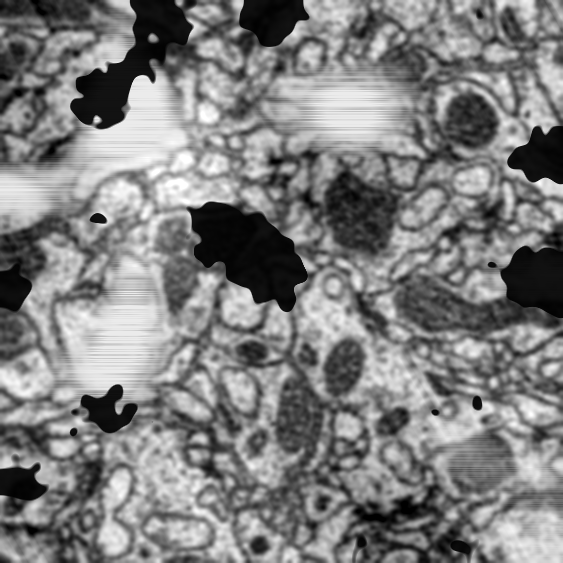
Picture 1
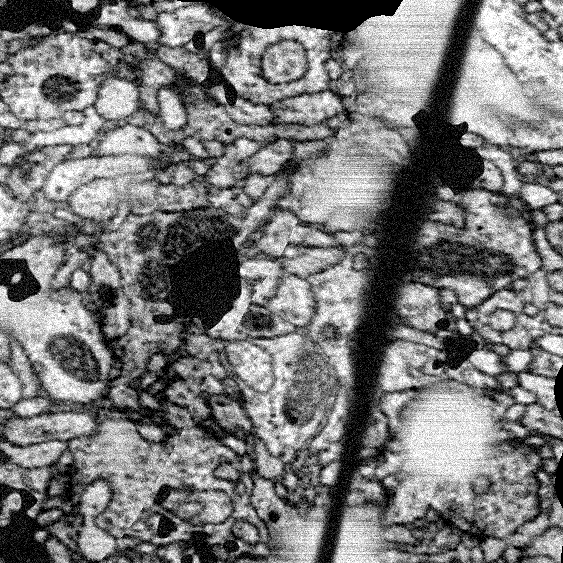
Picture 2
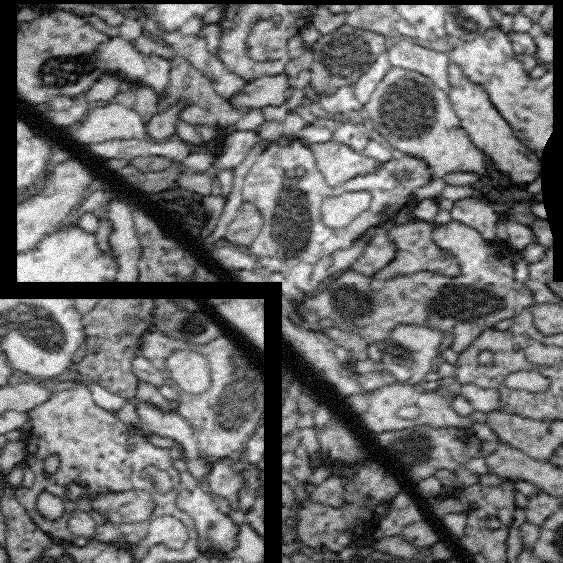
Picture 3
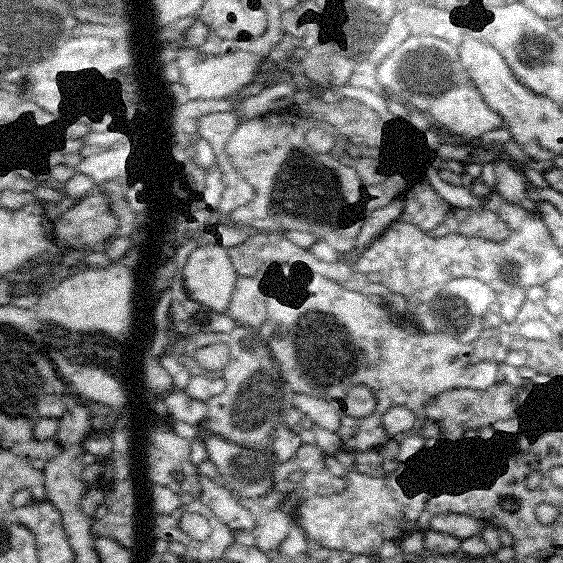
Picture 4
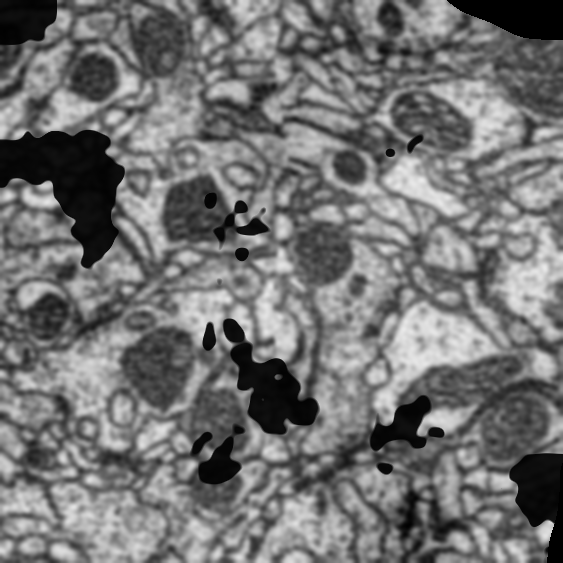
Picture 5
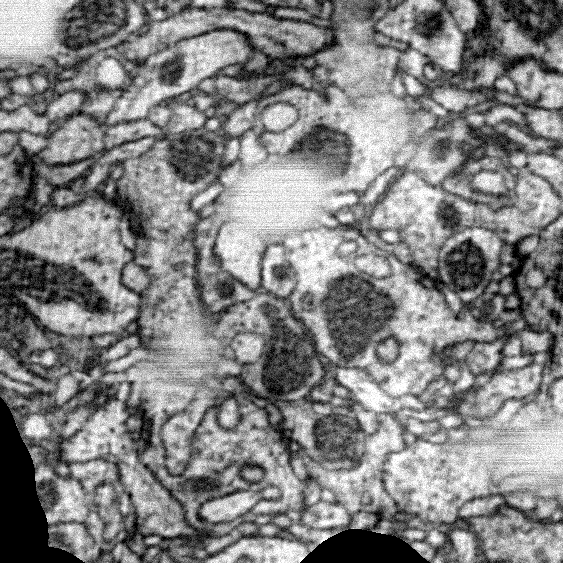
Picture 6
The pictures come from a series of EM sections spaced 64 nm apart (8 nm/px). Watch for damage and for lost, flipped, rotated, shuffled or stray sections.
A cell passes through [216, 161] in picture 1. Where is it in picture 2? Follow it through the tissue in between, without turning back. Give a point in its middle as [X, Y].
[179, 175]

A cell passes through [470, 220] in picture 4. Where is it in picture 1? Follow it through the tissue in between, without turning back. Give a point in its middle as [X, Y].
[495, 249]

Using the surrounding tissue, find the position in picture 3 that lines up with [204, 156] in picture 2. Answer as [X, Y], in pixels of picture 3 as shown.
[188, 138]

